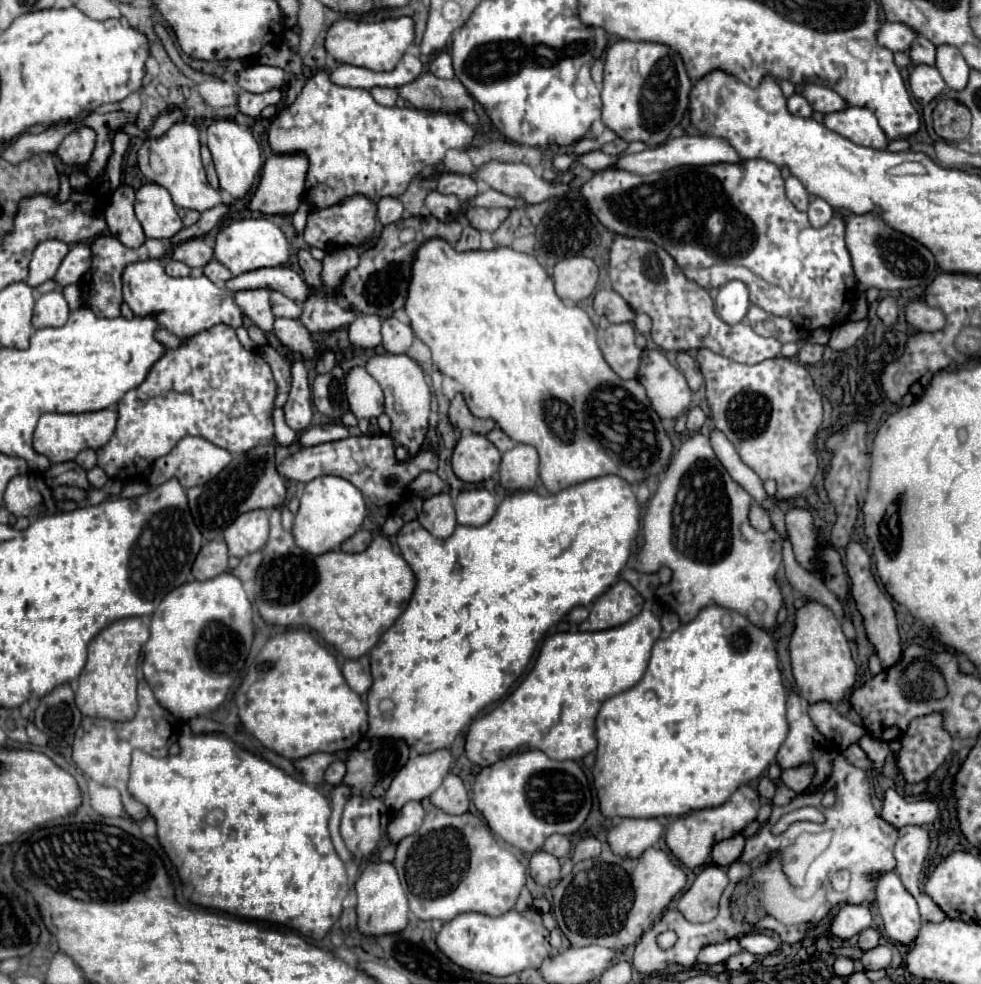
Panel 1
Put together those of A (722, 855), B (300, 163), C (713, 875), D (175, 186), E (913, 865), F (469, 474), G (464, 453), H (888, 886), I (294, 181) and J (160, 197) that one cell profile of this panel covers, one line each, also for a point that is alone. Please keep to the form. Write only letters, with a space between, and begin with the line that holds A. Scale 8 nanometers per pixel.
A
B I
C
D
E
F G
H
J

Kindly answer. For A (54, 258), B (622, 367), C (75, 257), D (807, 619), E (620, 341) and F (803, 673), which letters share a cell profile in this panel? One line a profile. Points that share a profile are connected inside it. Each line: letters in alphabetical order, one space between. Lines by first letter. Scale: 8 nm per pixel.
A
B E
C
D F

